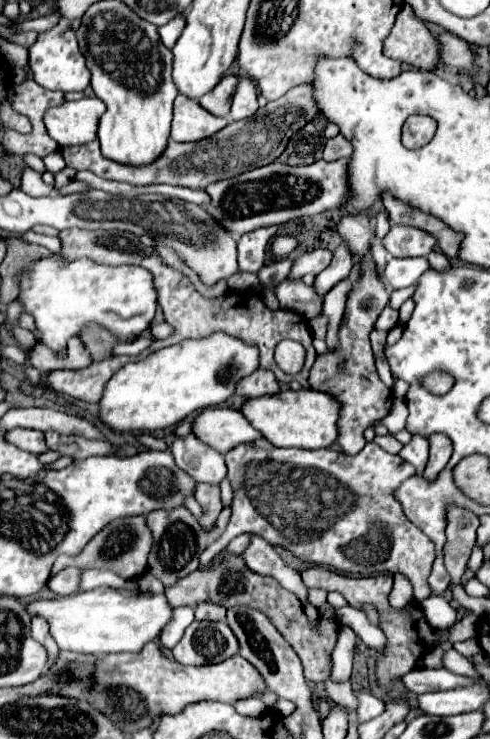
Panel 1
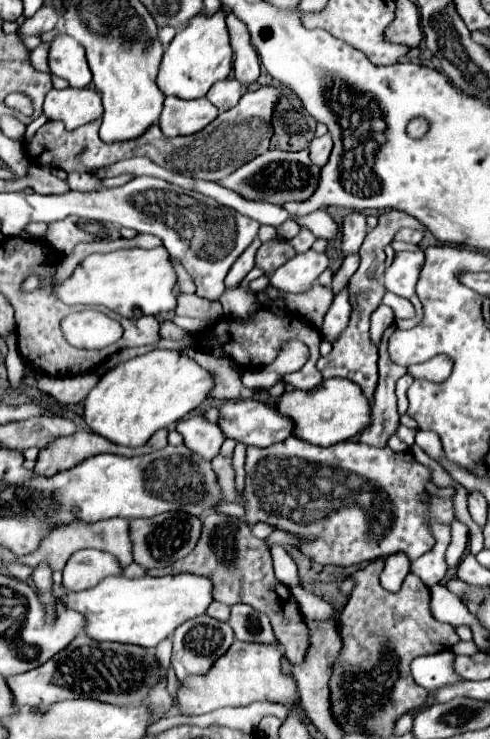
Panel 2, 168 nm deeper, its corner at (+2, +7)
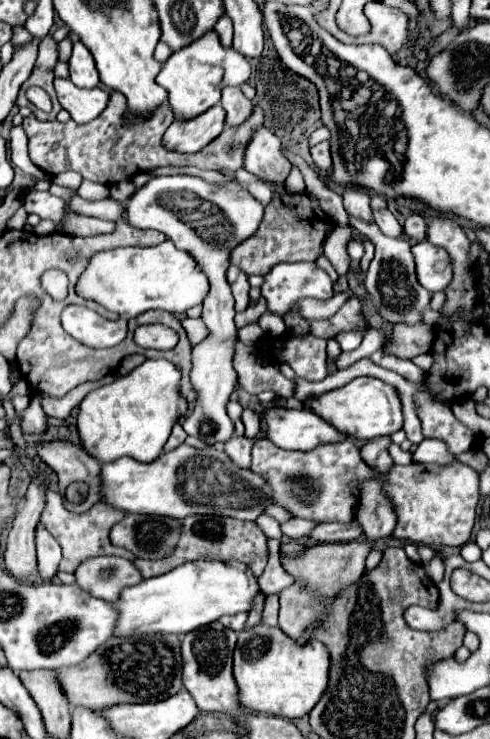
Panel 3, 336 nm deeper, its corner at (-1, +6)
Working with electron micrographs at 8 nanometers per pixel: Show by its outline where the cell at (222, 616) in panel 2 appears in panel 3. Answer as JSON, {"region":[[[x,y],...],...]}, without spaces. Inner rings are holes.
{"region":[[[234,614],[234,616],[222,616],[222,618],[220,618],[220,622],[222,622],[226,628],[232,628],[234,632],[242,632],[246,620],[248,620],[246,614]]]}

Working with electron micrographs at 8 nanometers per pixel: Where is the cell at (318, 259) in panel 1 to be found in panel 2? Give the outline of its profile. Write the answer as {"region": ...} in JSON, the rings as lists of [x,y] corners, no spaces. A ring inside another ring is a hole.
{"region":[[[313,249],[295,255],[293,259],[289,259],[283,267],[279,267],[269,283],[273,287],[277,287],[279,291],[287,291],[287,293],[303,293],[307,291],[311,285],[317,283],[317,277],[327,269],[329,259],[325,253],[317,253]]]}

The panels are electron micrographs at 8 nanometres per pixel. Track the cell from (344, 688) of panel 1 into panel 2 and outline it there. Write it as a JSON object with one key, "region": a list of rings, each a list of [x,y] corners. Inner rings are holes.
{"region":[[[275,529],[267,539],[265,539],[267,547],[271,549],[273,545],[299,545],[299,537],[297,535],[291,535],[291,533],[285,533],[285,531],[279,531]]]}

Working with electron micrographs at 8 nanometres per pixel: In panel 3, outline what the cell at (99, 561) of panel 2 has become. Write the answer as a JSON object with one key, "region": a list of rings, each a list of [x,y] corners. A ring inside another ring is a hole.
{"region":[[[114,556],[88,558],[76,570],[76,584],[106,602],[116,602],[122,588],[134,586],[140,580],[142,574],[130,560]]]}

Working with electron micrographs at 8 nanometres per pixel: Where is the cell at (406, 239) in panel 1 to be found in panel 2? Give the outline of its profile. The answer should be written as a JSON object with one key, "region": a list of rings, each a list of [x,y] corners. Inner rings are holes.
{"region":[[[399,229],[395,233],[395,239],[393,241],[405,241],[405,243],[421,243],[423,239],[423,233],[421,231],[413,231],[413,229]]]}

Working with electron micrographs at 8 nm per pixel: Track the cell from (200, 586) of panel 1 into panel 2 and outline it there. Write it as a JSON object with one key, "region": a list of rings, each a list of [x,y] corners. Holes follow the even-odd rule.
{"region":[[[209,513],[203,521],[203,535],[191,555],[187,555],[179,563],[173,563],[171,567],[151,569],[147,573],[153,577],[191,573],[191,575],[203,575],[211,579],[215,601],[227,605],[245,603],[265,613],[271,619],[275,637],[285,649],[285,655],[291,663],[303,663],[303,659],[307,657],[309,635],[307,635],[307,623],[299,611],[299,603],[291,593],[291,589],[275,577],[271,553],[267,551],[265,541],[253,537],[251,527],[245,521],[237,517]]]}

